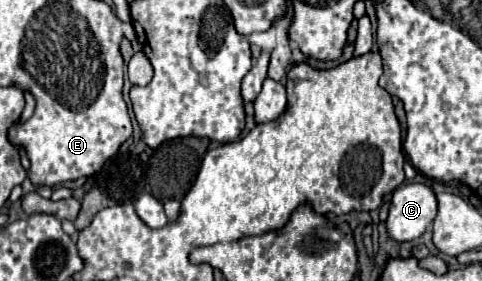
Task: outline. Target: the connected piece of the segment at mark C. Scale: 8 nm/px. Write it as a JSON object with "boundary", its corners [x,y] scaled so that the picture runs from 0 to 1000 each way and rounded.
{"boundary":[[[840,651],[820,673],[807,772],[799,786],[803,836],[824,858],[857,858],[882,829],[907,765],[902,687],[878,651]]]}

